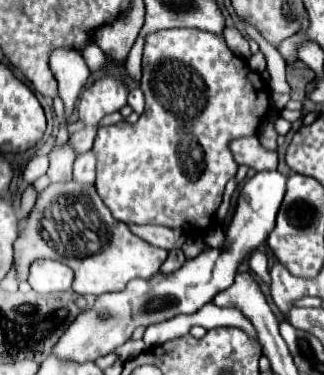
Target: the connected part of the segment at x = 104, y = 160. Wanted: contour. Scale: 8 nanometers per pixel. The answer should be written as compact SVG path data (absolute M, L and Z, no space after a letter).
M161 29L155 33L149 33L145 39L145 49L143 49L143 77L141 77L141 91L145 95L145 113L139 117L139 121L135 125L127 125L125 131L105 131L105 127L101 127L97 131L95 137L95 153L97 153L97 181L95 187L103 199L103 203L111 209L113 217L117 221L123 223L153 223L153 225L163 225L163 227L171 227L171 229L183 229L187 235L195 235L195 233L205 233L211 225L211 217L215 215L221 199L223 199L223 189L225 183L237 173L237 163L233 161L233 155L227 147L227 143L231 139L237 137L247 137L247 135L255 135L261 117L267 113L269 109L269 85L265 83L263 77L259 77L255 71L249 69L249 65L237 57L225 43L223 37L219 35L211 35L207 31L199 31L199 29Z

